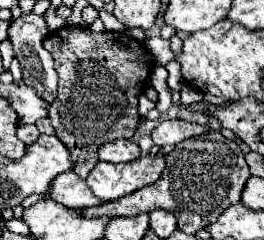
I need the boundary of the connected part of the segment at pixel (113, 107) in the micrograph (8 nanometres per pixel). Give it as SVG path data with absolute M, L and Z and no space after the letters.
M71 25L45 37L45 49L53 55L55 71L59 73L59 95L49 107L49 119L55 127L55 135L71 151L75 173L83 179L87 179L89 171L99 163L97 151L103 143L133 137L141 123L137 99L149 85L149 73L155 61L143 43L139 43L135 51L133 41L137 39L127 33L95 33L89 27Z

